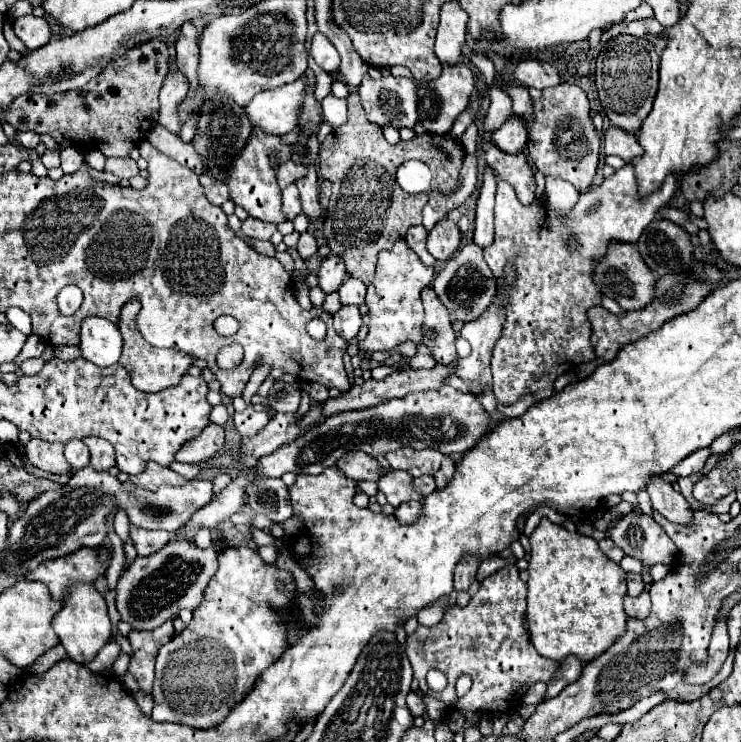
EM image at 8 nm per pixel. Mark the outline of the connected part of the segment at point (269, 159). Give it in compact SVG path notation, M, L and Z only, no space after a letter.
M252 131L250 143L246 143L246 149L242 149L242 155L230 163L230 171L226 171L226 185L230 187L230 199L244 207L250 217L258 217L260 221L270 223L282 223L282 189L278 187L278 181L268 177L268 165L274 165L282 159L292 159L292 145L282 141L280 135L258 135L258 131Z

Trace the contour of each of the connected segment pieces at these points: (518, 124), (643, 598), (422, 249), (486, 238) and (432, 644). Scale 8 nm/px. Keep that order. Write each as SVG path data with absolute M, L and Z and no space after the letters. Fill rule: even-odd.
M512 115L498 131L492 133L492 143L500 149L500 151L506 151L510 155L514 153L520 153L526 145L526 129L524 129L524 123L518 115Z
M644 591L640 597L626 597L624 599L624 609L628 617L634 619L646 619L650 613L650 595Z
M416 225L416 227L410 227L410 231L406 233L404 239L406 239L406 245L420 257L420 261L426 267L434 267L436 259L426 249L426 237L428 237L428 231L422 225Z
M490 167L484 169L484 181L480 187L480 197L476 203L476 229L474 243L482 249L494 241L494 195L496 195L496 175Z
M510 565L510 567L504 567L500 571L496 571L494 575L490 575L488 579L484 579L480 583L480 591L470 599L470 603L462 609L458 607L452 607L444 619L434 625L434 627L418 627L418 631L408 637L408 643L406 643L406 655L412 663L412 669L414 669L414 677L418 679L420 683L420 691L422 693L428 693L428 683L426 683L426 673L430 669L440 669L446 679L448 679L448 685L446 689L442 691L442 701L450 707L454 705L456 709L468 709L472 713L478 713L478 711L488 711L488 713L508 713L512 709L518 707L520 703L520 697L538 681L542 683L548 683L552 679L552 675L556 673L558 669L558 663L550 661L550 659L544 659L544 665L542 663L542 657L538 655L538 651L534 649L534 645L530 643L524 627L522 627L522 615L526 611L526 583L520 579L520 571L516 565ZM460 675L470 675L472 679L472 689L462 697L462 699L456 699L456 681Z

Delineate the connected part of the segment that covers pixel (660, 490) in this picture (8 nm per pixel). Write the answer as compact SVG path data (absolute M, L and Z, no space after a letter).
M652 477L646 485L646 491L652 497L654 511L664 515L672 523L680 523L686 527L690 525L694 509L688 505L688 501L678 491L674 491L672 485L662 481L660 477Z

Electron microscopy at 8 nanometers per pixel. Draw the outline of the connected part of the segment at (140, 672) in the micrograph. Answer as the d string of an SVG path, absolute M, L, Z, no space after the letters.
M172 619L166 621L162 627L152 631L130 631L128 641L132 645L132 657L130 657L130 673L138 681L138 685L150 695L152 683L154 683L154 659L158 649L168 643L174 635Z

